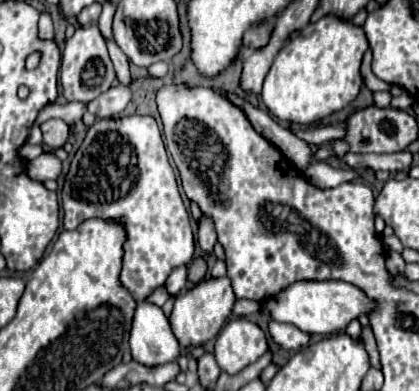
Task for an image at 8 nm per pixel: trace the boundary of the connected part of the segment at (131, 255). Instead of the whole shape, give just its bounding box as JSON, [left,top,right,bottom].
[61,117,195,303]

